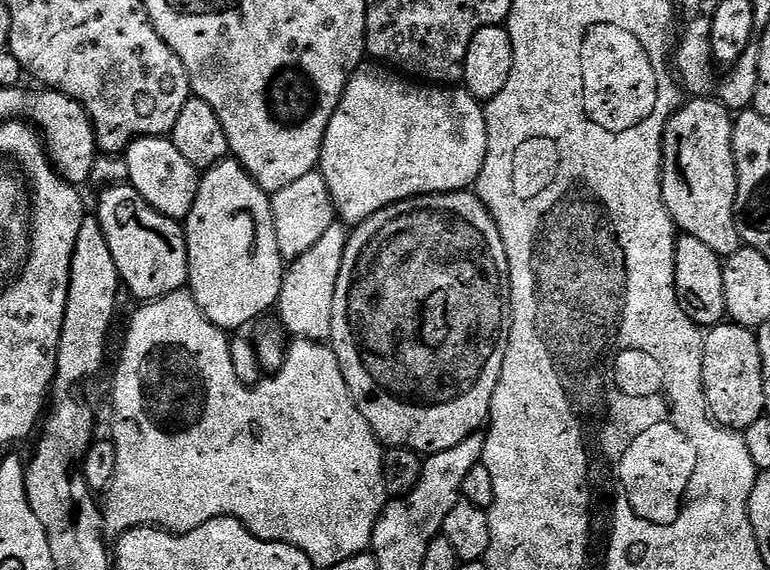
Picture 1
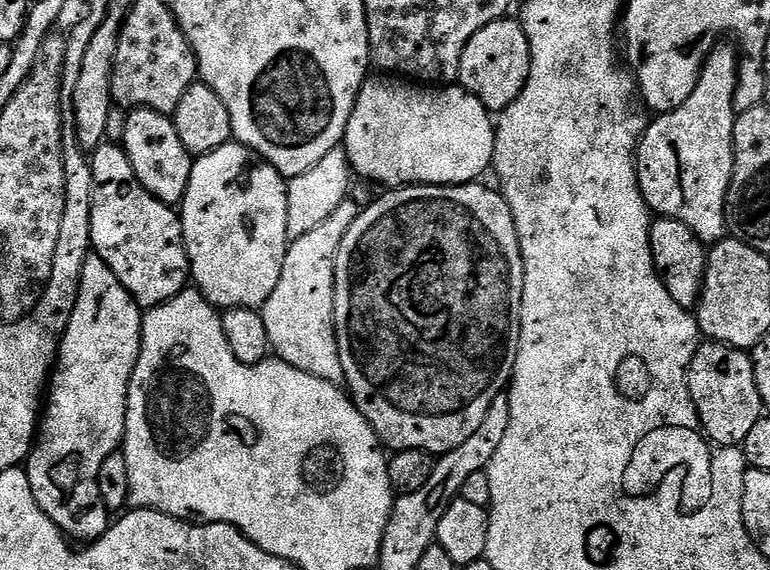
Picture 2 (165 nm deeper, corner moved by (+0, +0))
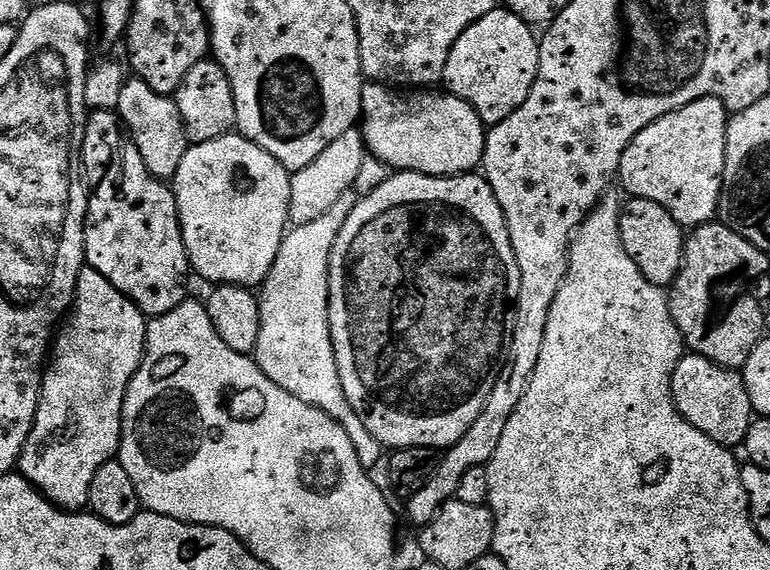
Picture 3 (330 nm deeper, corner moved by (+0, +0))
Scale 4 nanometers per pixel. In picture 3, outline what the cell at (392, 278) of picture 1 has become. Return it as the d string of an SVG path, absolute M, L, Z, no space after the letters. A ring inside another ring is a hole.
M397 171L389 175L378 190L360 198L354 206L354 214L346 218L346 226L342 226L338 242L334 242L330 258L328 317L342 390L346 390L346 398L350 398L350 406L354 406L358 418L366 422L366 430L370 430L370 434L374 434L385 449L447 450L464 437L470 426L474 426L474 418L482 414L482 406L486 406L486 398L490 398L490 390L494 390L494 382L498 382L498 374L502 374L502 366L508 357L510 342L514 338L519 289L520 271L514 246L510 242L510 230L506 226L502 206L498 206L498 198L494 198L494 190L490 190L483 175L427 176L421 172Z

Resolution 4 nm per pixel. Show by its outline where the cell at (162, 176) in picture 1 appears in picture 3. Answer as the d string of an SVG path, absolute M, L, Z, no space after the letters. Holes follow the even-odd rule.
M135 78L125 79L115 111L132 136L134 146L138 146L138 154L142 154L142 162L146 162L146 170L152 176L165 182L171 181L178 174L178 166L182 166L182 158L190 146L190 141L182 114L178 110L175 99L158 94L158 90L150 90L146 82Z

